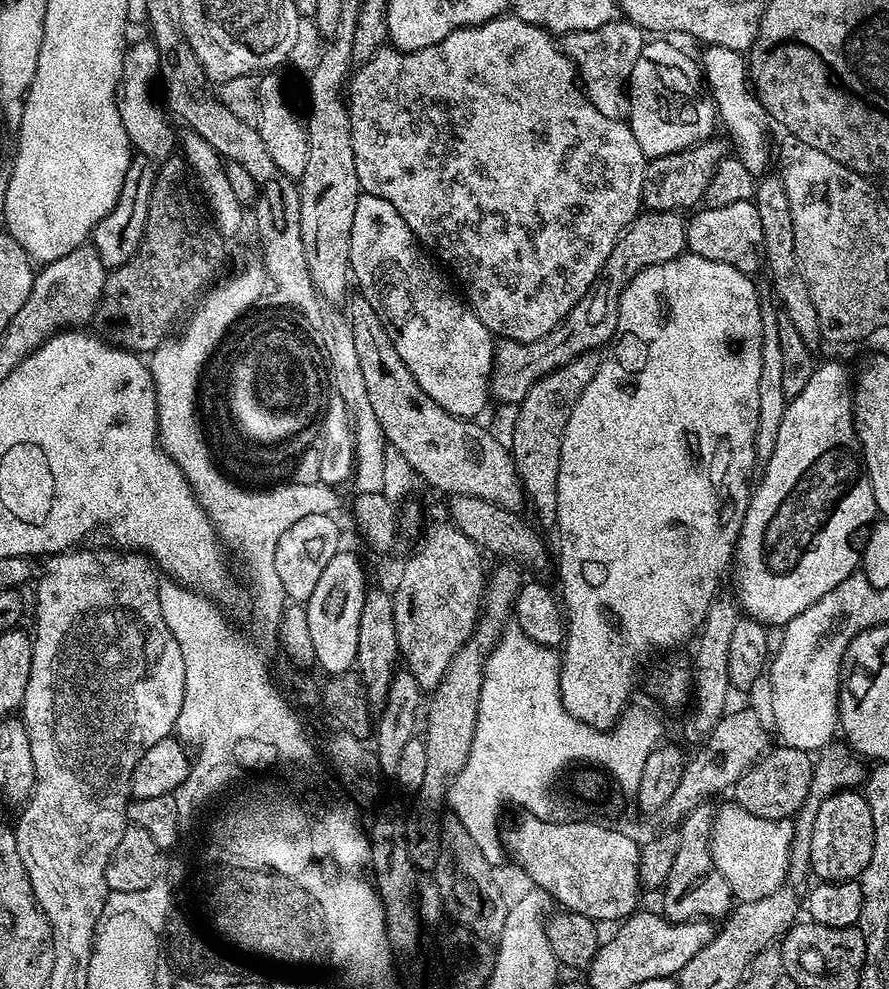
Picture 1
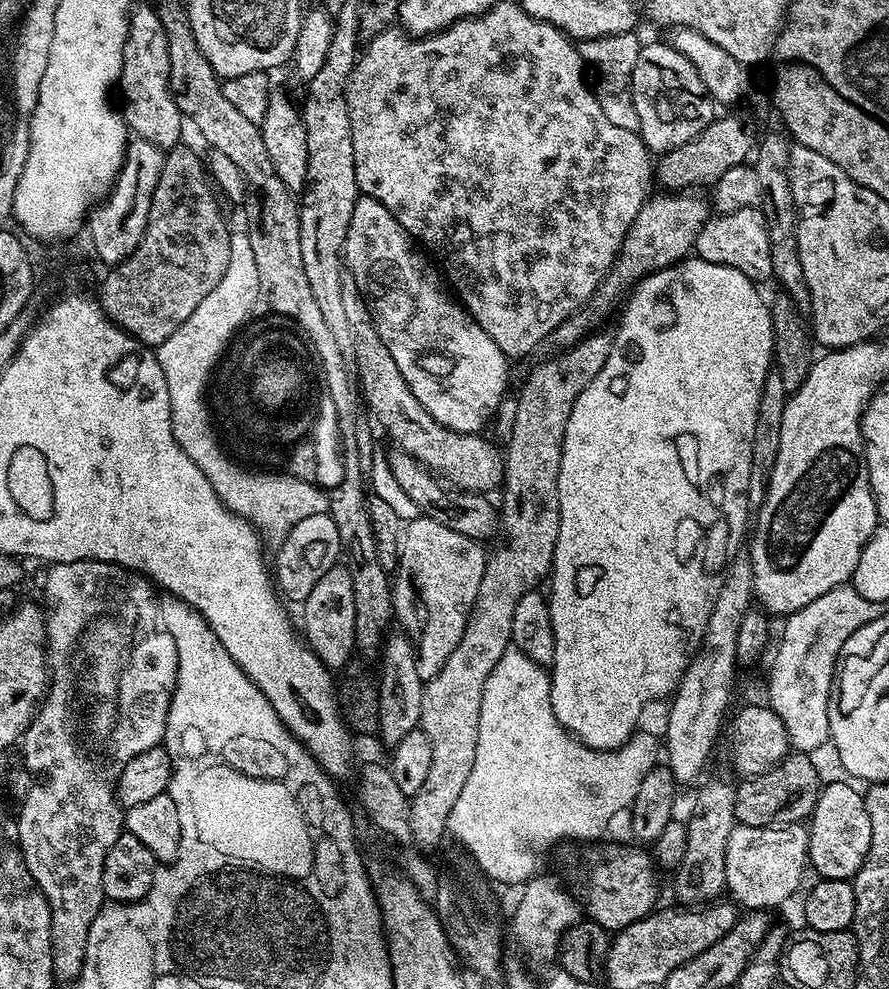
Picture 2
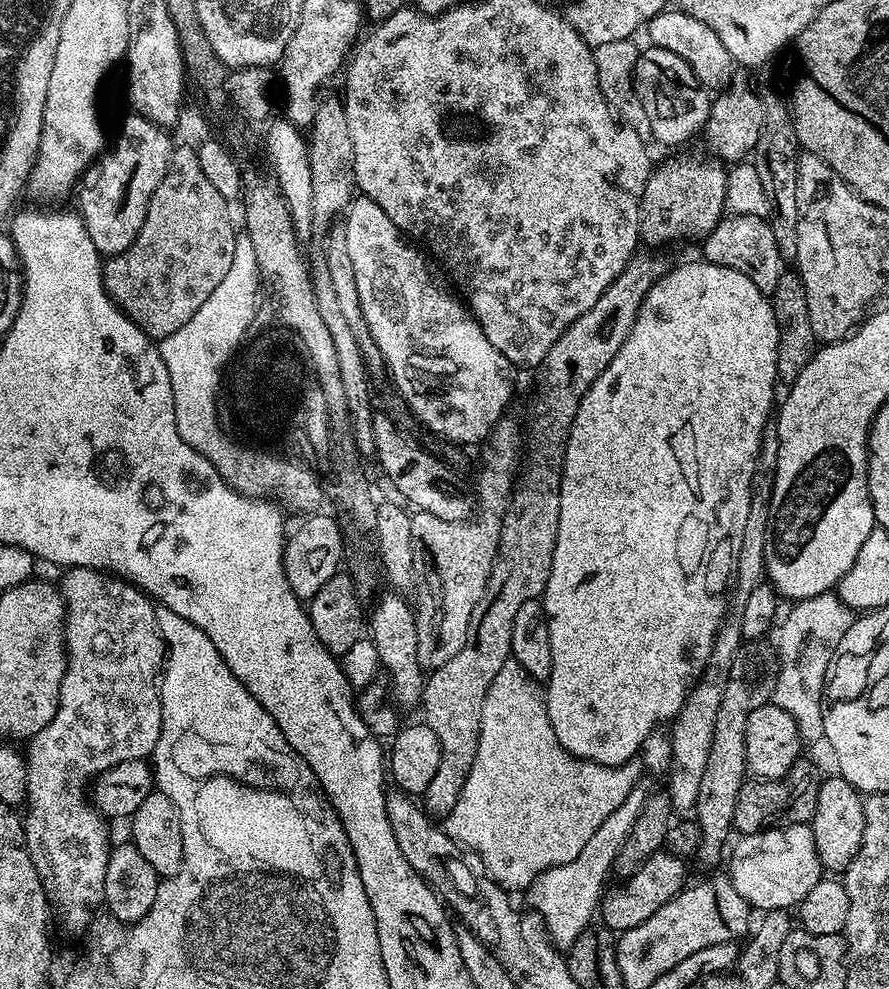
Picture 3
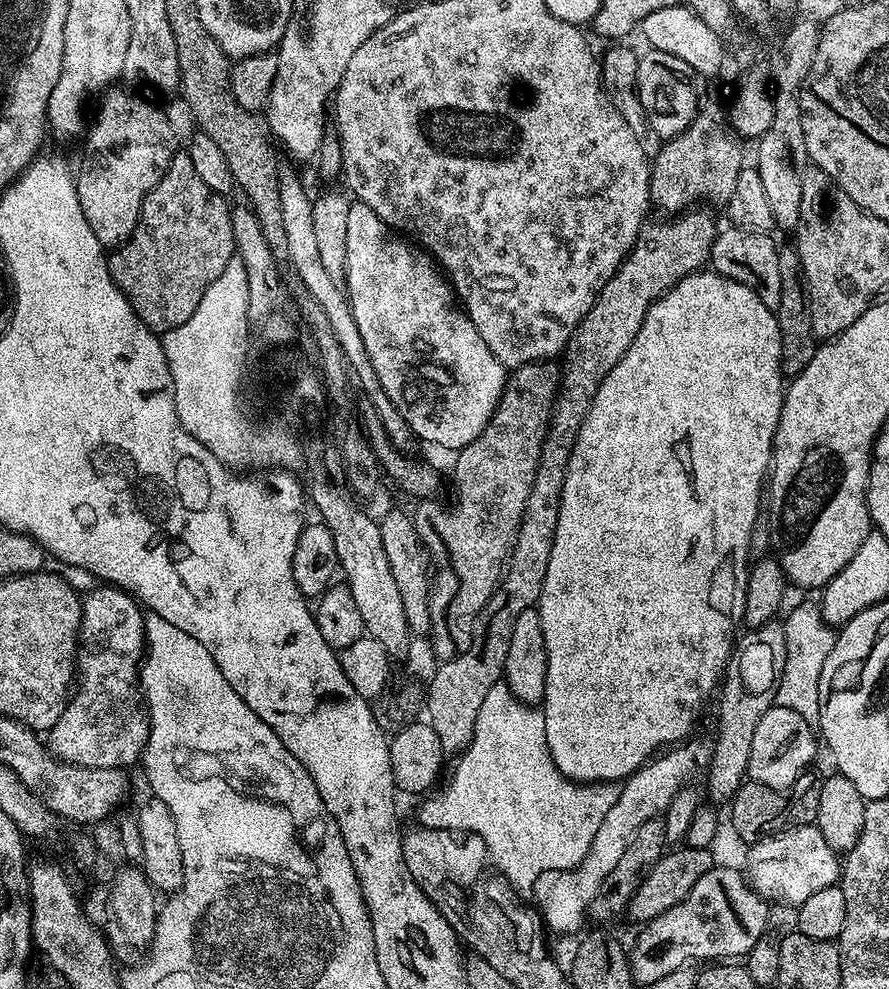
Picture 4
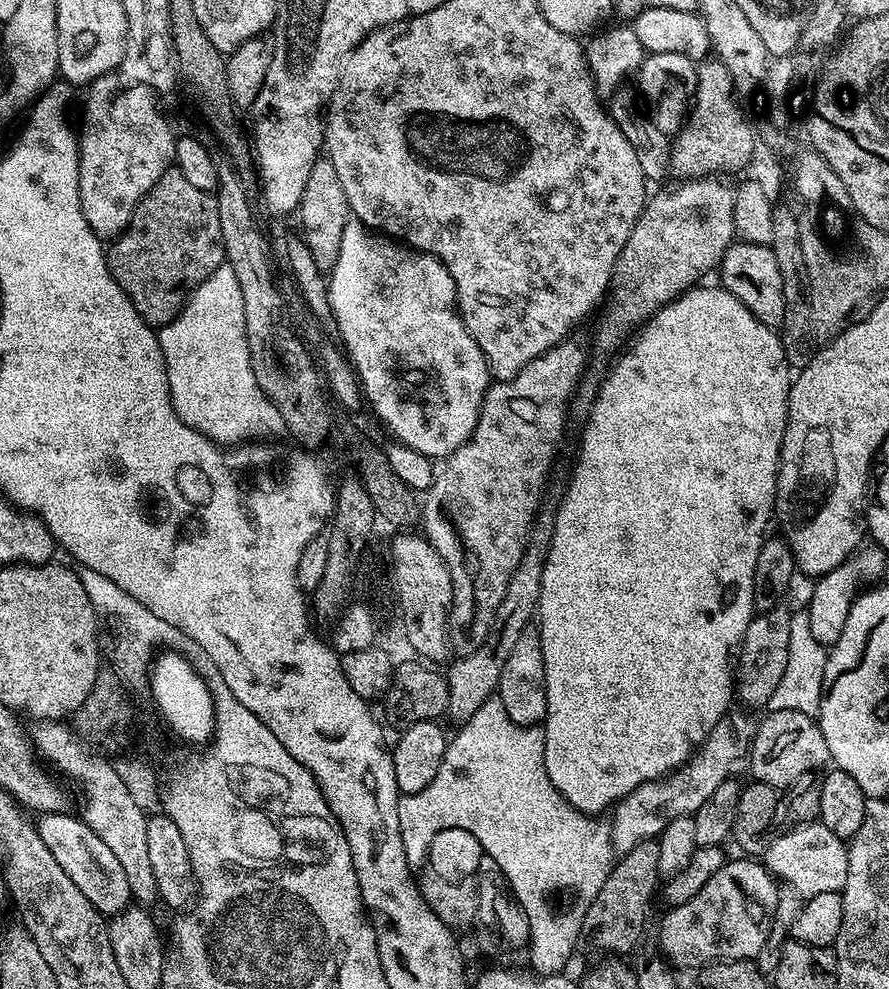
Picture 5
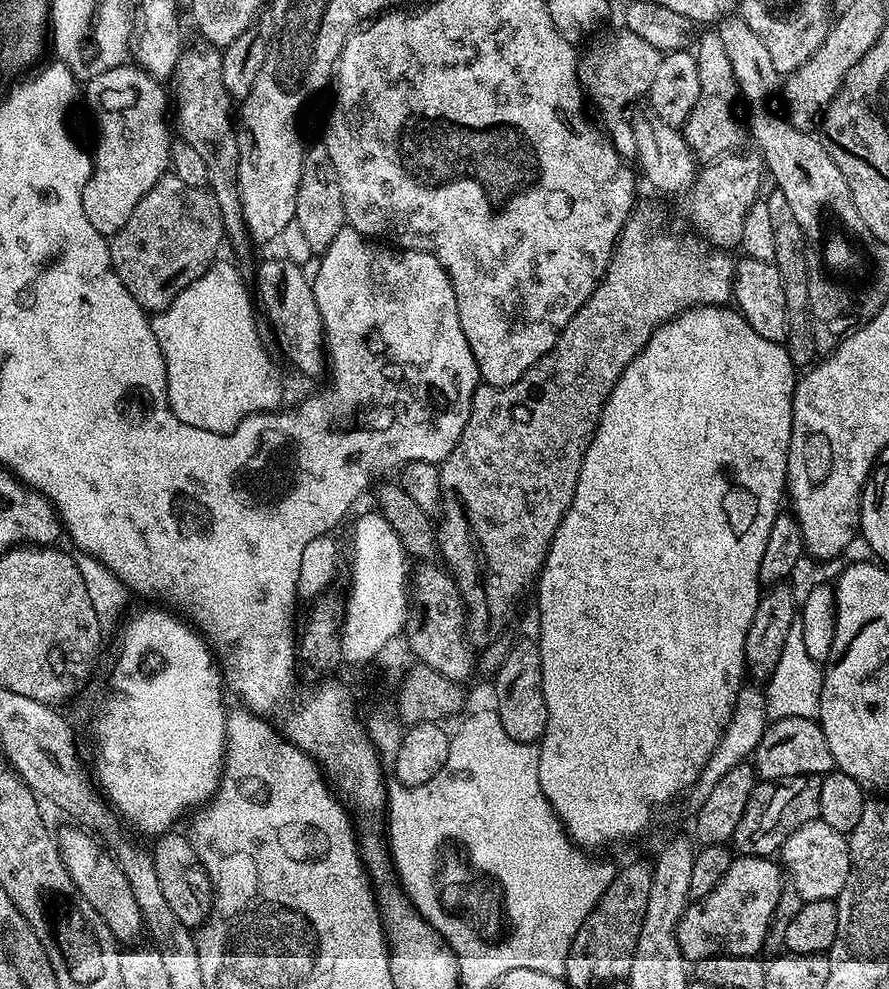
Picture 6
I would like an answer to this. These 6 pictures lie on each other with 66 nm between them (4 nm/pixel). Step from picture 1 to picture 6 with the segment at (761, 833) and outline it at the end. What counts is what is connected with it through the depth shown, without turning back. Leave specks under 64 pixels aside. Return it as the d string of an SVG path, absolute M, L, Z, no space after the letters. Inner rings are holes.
M814 819L806 822L784 844L782 849L783 867L796 884L804 902L810 900L835 900L846 886L852 869L852 859L848 849L848 836L826 826L826 822Z

